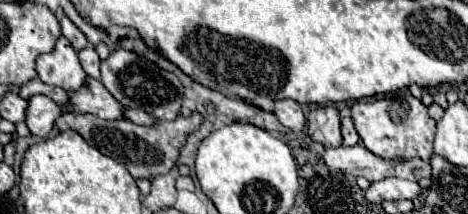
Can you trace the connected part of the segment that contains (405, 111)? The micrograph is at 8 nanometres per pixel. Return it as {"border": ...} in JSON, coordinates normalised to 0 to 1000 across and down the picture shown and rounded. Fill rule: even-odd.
{"border":[[[859,435],[846,453],[795,453],[782,472],[756,472],[748,519],[774,678],[821,752],[863,752],[885,734],[897,734],[906,752],[923,743],[923,650],[932,621],[932,565],[915,537],[915,500],[885,444]]]}

